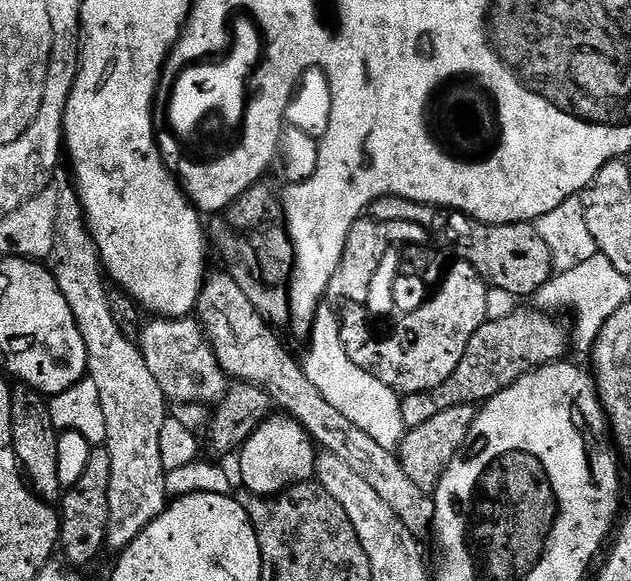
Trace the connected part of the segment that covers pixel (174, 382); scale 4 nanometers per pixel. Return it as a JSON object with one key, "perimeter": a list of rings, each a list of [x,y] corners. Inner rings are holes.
{"perimeter":[[[153,319],[147,325],[140,330],[141,354],[147,359],[151,375],[155,375],[159,387],[170,402],[177,405],[201,404],[213,407],[224,399],[231,381],[217,362],[213,342],[209,340],[200,320]]]}

